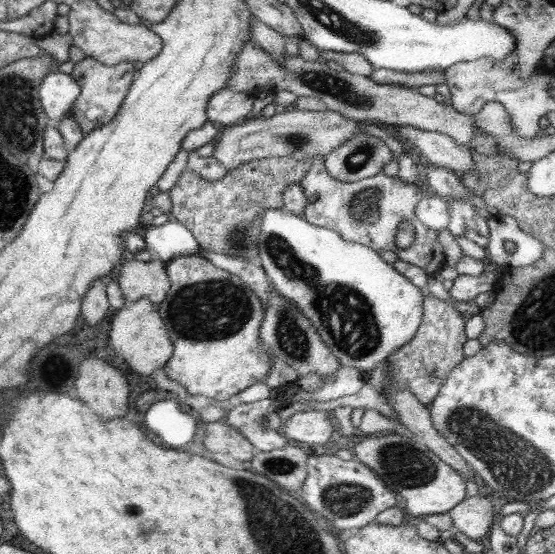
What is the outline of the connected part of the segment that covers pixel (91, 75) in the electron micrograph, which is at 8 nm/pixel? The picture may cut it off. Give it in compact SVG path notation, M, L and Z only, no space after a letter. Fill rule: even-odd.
M89 57L75 63L74 69L69 75L71 79L76 80L76 84L80 87L80 94L68 113L80 124L84 135L96 127L109 123L118 114L132 80L136 77L133 62L120 62L107 66L101 61Z

